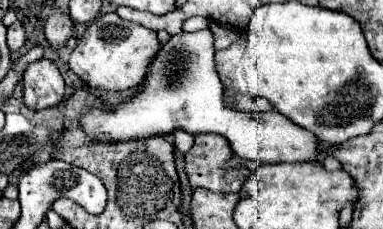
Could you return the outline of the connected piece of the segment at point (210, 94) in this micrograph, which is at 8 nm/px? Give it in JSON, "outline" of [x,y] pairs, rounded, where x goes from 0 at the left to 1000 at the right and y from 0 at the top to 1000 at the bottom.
{"outline":[[[543,122],[517,131],[517,140],[470,140],[470,148],[449,157],[418,210],[418,227],[407,236],[407,253],[397,262],[397,279],[386,297],[386,323],[381,323],[366,393],[345,428],[319,437],[308,463],[292,463],[292,472],[245,463],[209,507],[209,541],[225,576],[225,603],[235,620],[256,620],[256,629],[308,629],[308,620],[339,620],[339,611],[392,603],[392,594],[439,594],[439,585],[454,585],[460,568],[480,568],[480,576],[496,576],[501,594],[574,585],[601,620],[616,681],[648,690],[648,699],[674,699],[679,716],[825,699],[830,611],[820,611],[820,594],[809,594],[809,576],[778,559],[768,533],[747,524],[747,507],[736,507],[726,489],[648,498],[648,489],[627,489],[627,480],[601,480],[585,463],[580,410],[585,410],[585,376],[564,314],[554,140]]]}

